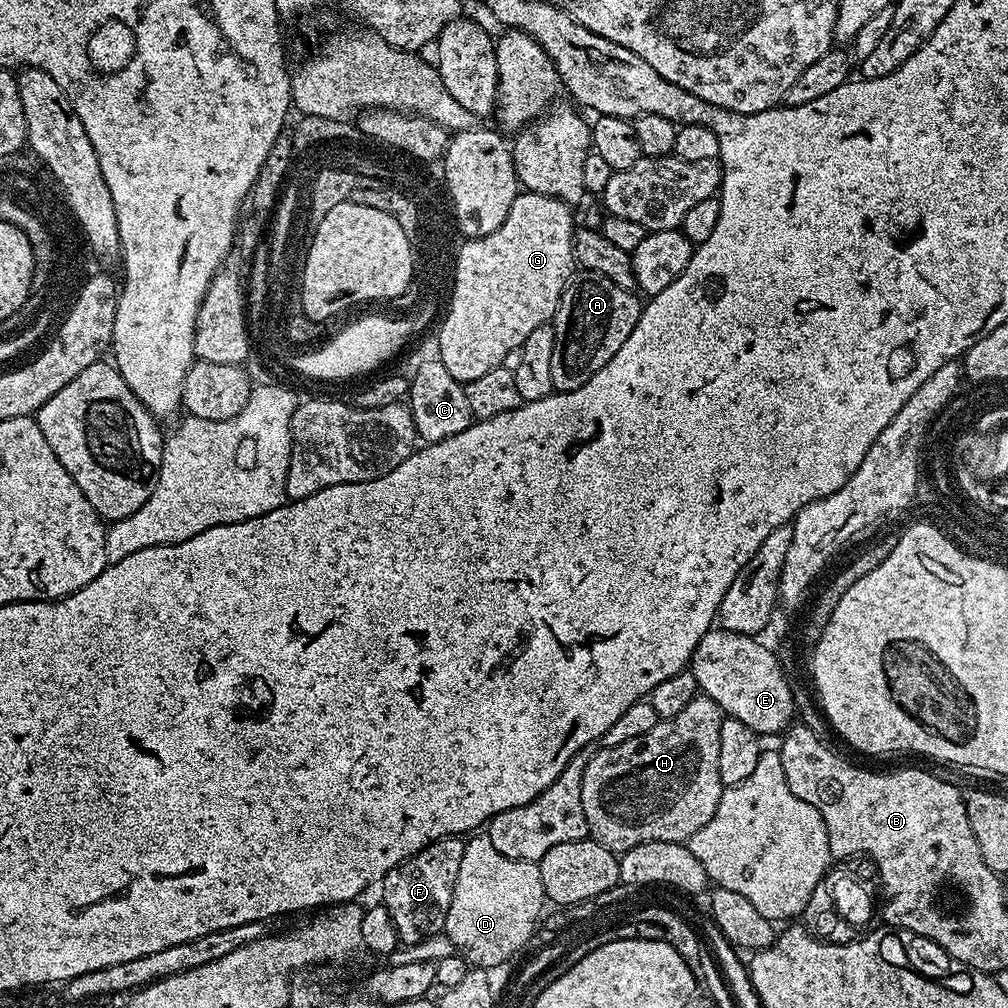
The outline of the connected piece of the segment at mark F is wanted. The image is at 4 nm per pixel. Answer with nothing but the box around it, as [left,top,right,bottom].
[382,836,464,945]

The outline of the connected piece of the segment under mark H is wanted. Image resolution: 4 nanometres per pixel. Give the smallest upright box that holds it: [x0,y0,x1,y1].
[582,694,726,854]

